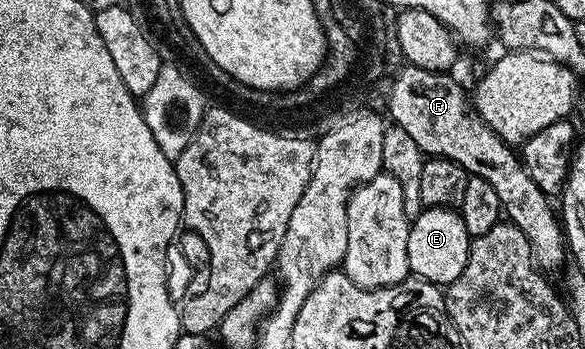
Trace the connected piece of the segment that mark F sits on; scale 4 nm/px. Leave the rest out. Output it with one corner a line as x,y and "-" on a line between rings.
405,64
403,68
392,78
387,86
388,92
388,113
391,124
402,127
402,131
406,131
410,135
410,139
414,139
414,143
418,143
418,147
428,157
445,157
454,163
458,163
474,177
486,179
486,183
490,183
490,187
494,187
494,192
498,195
502,206
502,213
511,224
518,227
518,231
522,231
522,235
526,235
526,239
530,239
530,249
532,258
536,260
537,266
541,270
560,269
564,265
564,257
566,261
566,238
562,228
561,220
552,211
549,194
543,193
538,187
538,183
534,183
534,179
530,179
530,175
524,170
524,162
518,156
517,150
513,146
507,145
485,123
480,116
477,115
475,108
470,104
470,97
464,94
464,89
458,82
452,78
451,72
445,71
426,71
422,67
414,67

